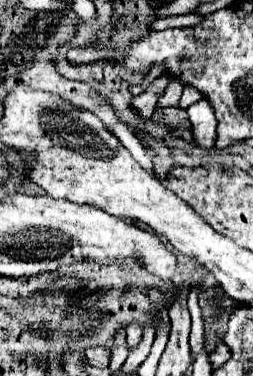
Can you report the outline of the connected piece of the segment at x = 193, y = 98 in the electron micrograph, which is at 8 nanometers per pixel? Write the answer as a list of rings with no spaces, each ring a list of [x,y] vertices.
[[[185,86],[183,88],[183,96],[181,96],[181,100],[179,100],[179,108],[183,108],[183,110],[187,110],[191,104],[195,104],[195,102],[199,102],[201,100],[201,94],[195,90],[195,88],[191,88],[191,86]]]

